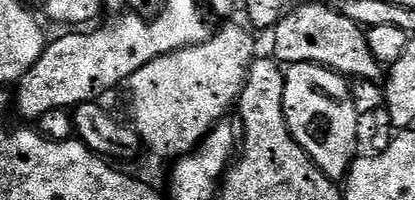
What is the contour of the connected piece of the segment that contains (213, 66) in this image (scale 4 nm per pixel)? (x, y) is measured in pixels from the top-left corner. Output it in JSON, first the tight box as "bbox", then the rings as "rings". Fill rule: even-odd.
{"bbox":[127,24,257,158],"rings":[[[229,24],[227,26],[222,25],[216,33],[212,35],[207,41],[201,45],[189,46],[186,49],[176,50],[173,53],[167,53],[163,57],[157,57],[153,61],[149,61],[147,65],[144,65],[139,72],[132,75],[130,78],[127,89],[131,92],[131,104],[133,106],[133,127],[138,135],[140,135],[142,143],[149,149],[153,148],[154,152],[161,158],[175,158],[178,156],[184,156],[188,153],[192,153],[193,150],[200,145],[202,139],[210,133],[210,131],[222,121],[228,114],[227,110],[240,99],[242,88],[245,87],[246,78],[249,75],[250,68],[253,66],[257,56],[255,52],[255,37],[244,25],[243,27],[237,24]]]}

